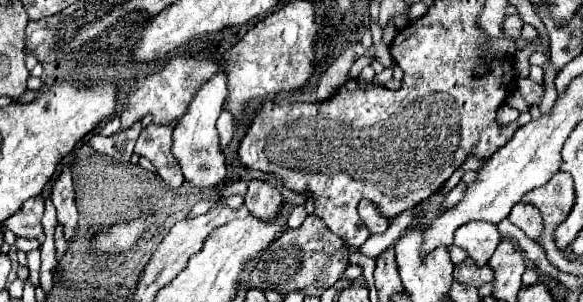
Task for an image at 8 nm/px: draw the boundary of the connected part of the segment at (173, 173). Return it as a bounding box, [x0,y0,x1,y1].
[135,126,185,190]

